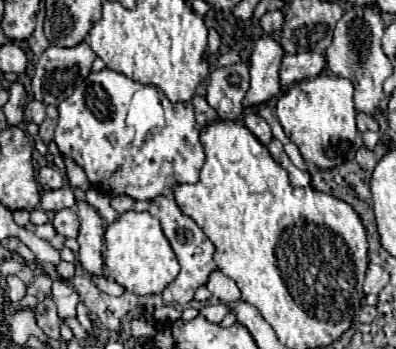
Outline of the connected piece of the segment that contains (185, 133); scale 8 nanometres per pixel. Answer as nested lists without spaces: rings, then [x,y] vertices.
[[[109,68],[101,72],[91,72],[75,92],[59,104],[59,122],[55,128],[55,142],[61,154],[73,158],[87,174],[87,180],[93,188],[105,192],[107,196],[129,194],[133,200],[153,200],[157,196],[171,196],[175,184],[195,184],[199,180],[199,170],[205,162],[203,146],[199,142],[201,126],[195,122],[191,102],[167,102],[165,126],[153,128],[143,140],[135,142],[135,132],[127,126],[127,112],[131,96],[141,88],[141,84],[129,80],[125,74],[113,72]]]

